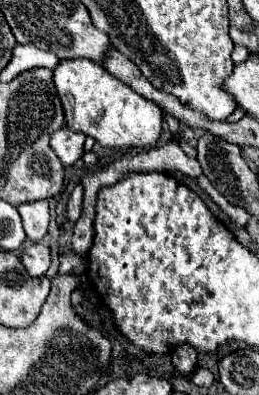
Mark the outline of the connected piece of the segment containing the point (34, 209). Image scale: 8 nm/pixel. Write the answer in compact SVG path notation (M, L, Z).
M37 200L37 202L25 202L17 206L23 228L27 234L27 240L39 242L47 234L47 224L49 224L49 204L47 200Z

